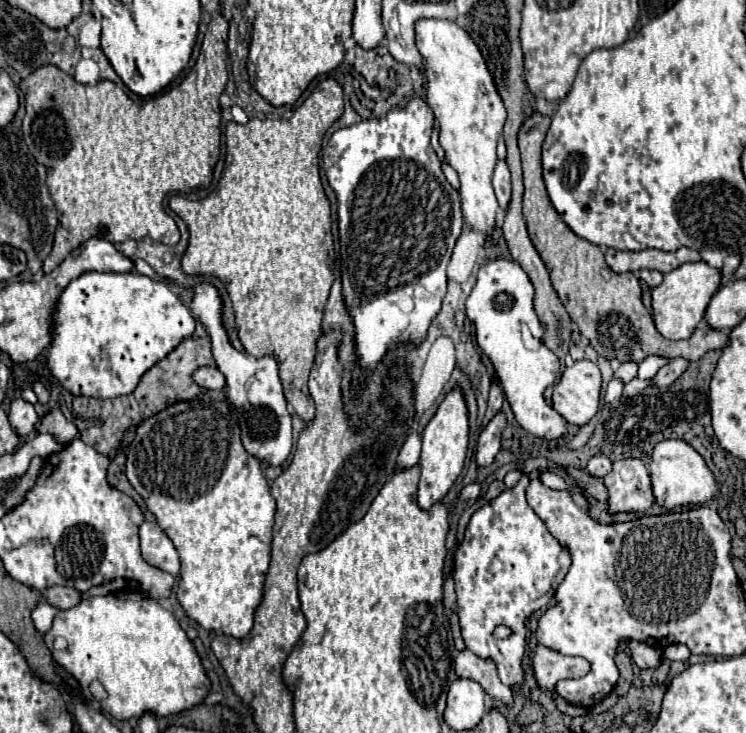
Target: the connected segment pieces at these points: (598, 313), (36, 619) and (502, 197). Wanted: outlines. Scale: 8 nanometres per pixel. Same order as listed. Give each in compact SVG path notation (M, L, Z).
M533 115L525 121L519 131L519 149L521 149L521 163L523 163L523 181L525 181L525 195L523 195L523 215L527 221L527 229L535 249L539 251L541 259L545 261L553 287L565 305L571 319L577 323L583 337L591 341L591 347L605 359L619 359L619 361L635 361L641 363L647 355L663 355L665 359L683 357L687 361L699 361L705 351L723 349L727 345L727 335L721 331L713 331L707 325L699 325L695 333L685 341L669 341L659 335L651 313L645 309L641 301L641 287L639 279L633 273L613 273L601 249L581 237L577 237L559 217L555 207L551 205L543 175L541 175L541 147L547 135L549 117Z
M41 601L41 603L35 607L35 611L31 613L31 619L33 619L33 623L35 623L35 629L37 629L39 633L45 633L47 629L51 629L51 623L53 623L53 617L55 617L57 611L59 611L57 607Z
M505 159L497 161L497 167L493 171L493 189L495 189L501 209L507 209L509 199L511 199L511 177L509 177L509 167Z

